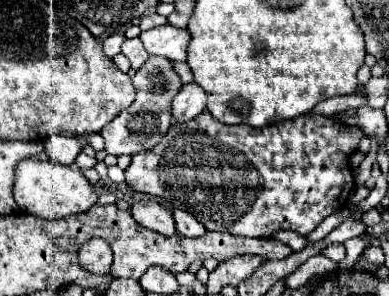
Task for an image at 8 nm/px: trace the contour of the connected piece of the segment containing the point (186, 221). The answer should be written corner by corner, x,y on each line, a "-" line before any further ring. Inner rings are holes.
173,209
173,219
175,219
175,229
177,229
177,235
183,235
183,237
201,237
205,235
205,227
187,211
181,211
181,209

